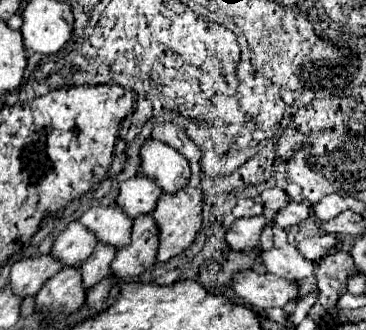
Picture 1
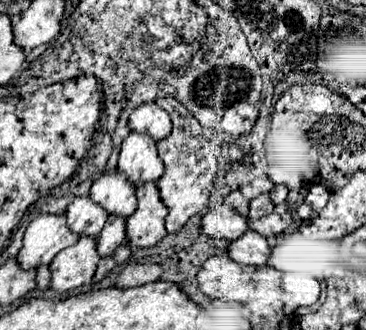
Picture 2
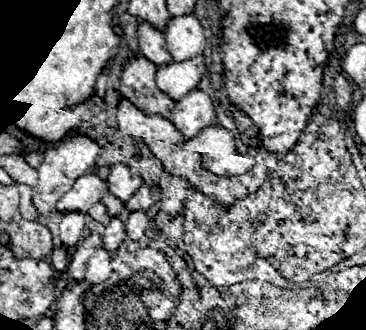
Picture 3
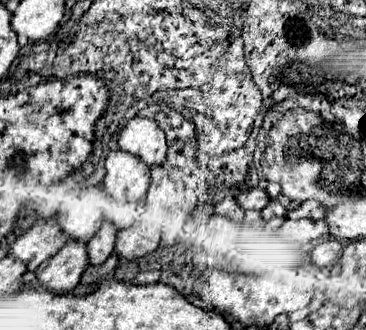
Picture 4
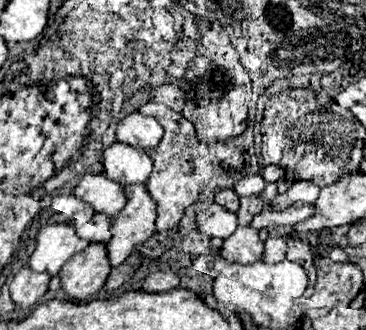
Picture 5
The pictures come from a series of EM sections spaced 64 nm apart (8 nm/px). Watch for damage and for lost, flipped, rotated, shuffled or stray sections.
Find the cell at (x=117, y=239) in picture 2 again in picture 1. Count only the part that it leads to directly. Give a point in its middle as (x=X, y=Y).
(x=94, y=270)

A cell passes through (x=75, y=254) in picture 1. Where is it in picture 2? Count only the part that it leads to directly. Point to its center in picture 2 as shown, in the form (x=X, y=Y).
(x=83, y=216)

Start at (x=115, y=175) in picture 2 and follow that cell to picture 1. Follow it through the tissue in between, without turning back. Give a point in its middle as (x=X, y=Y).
(x=111, y=225)

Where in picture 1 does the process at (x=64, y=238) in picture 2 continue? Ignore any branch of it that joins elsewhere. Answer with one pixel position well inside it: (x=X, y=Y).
(x=28, y=275)

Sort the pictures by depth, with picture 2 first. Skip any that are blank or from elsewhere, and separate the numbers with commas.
2, 5, 4, 3, 1

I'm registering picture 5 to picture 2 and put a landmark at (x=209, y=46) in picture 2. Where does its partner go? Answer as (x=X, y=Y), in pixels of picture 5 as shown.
(x=189, y=45)

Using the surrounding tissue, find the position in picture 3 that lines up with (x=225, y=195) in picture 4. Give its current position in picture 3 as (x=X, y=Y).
(x=156, y=201)

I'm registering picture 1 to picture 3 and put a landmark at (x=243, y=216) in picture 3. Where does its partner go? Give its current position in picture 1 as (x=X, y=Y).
(x=204, y=111)

